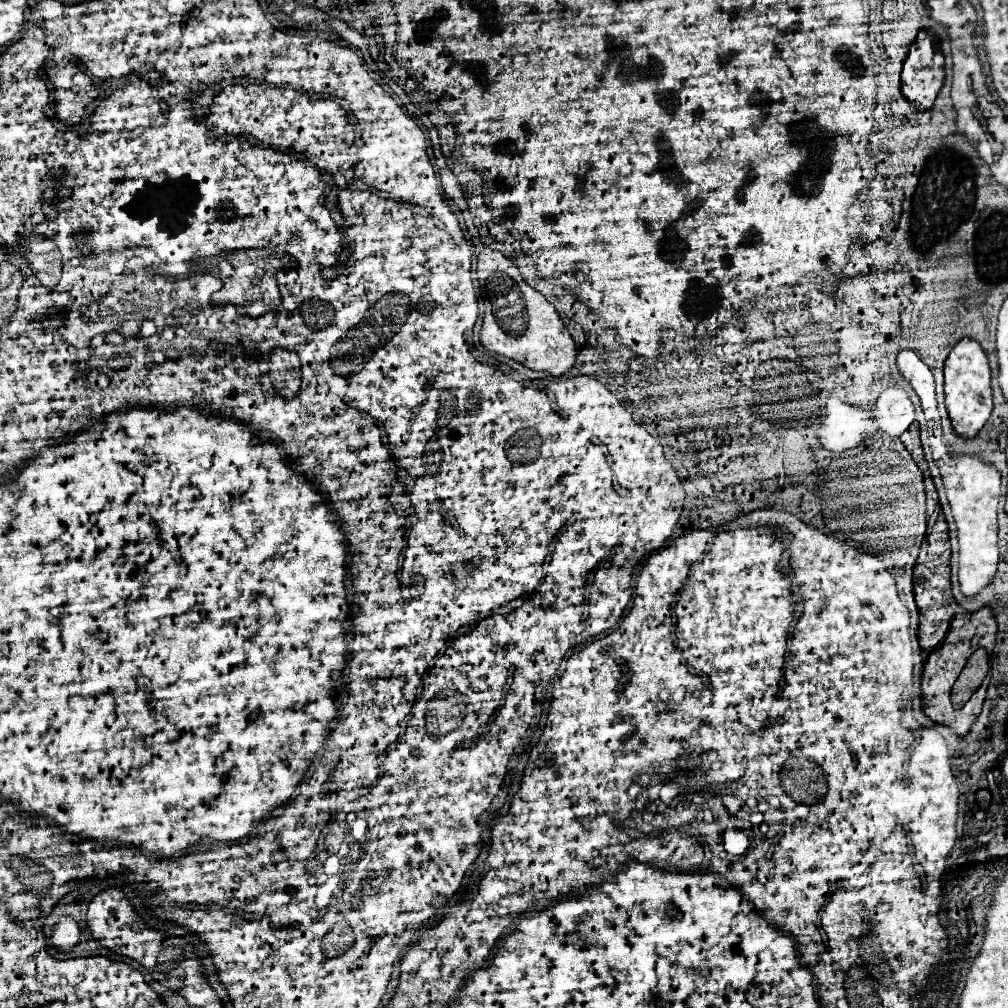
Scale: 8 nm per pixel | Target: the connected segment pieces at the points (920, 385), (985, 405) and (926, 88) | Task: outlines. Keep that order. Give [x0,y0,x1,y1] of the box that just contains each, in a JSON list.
[[898,350,934,398],[944,338,992,438],[902,30,944,110]]

